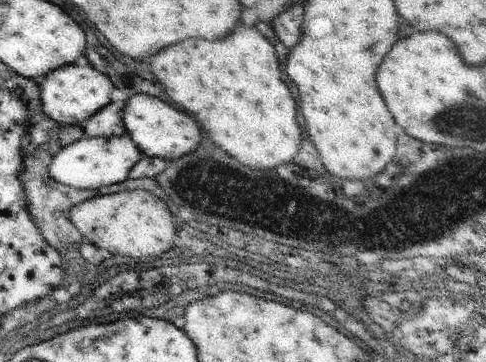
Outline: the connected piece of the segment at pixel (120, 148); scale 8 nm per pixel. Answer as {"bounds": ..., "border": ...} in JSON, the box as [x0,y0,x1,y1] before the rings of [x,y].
{"bounds":[48,133,143,190],"border":[[[126,133],[111,138],[95,137],[79,139],[63,147],[49,165],[48,177],[65,186],[79,190],[101,190],[128,179],[131,169],[143,157],[142,152]]]}

